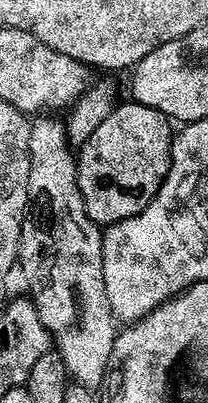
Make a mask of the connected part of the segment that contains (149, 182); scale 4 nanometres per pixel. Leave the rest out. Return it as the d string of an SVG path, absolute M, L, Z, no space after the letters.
M127 99L124 105L123 102L116 104L109 119L105 119L105 123L101 123L101 127L97 127L97 131L93 131L93 135L89 135L89 139L78 146L75 174L85 211L95 225L106 227L121 219L129 219L140 213L153 199L153 195L157 195L171 166L172 136L172 122L160 109L145 107L134 99Z

